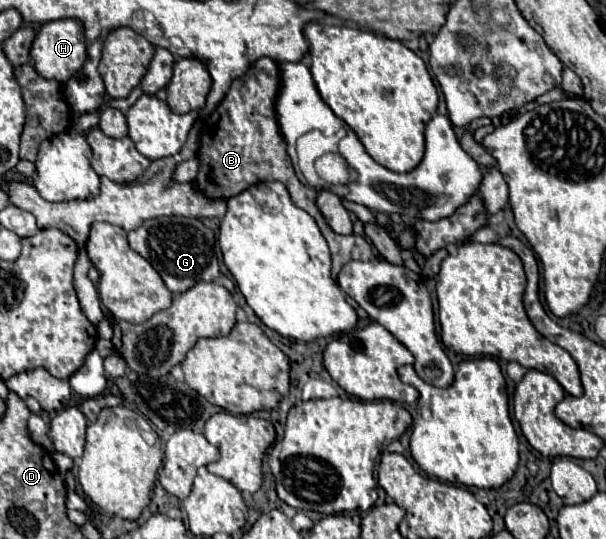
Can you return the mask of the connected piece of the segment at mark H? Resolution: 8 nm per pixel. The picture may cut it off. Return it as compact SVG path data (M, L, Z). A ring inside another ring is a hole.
M70 18L46 22L32 42L30 58L34 62L34 70L42 78L66 82L68 78L72 78L72 74L76 74L82 68L82 64L86 60L86 38L84 38L82 24L78 20L70 20Z

